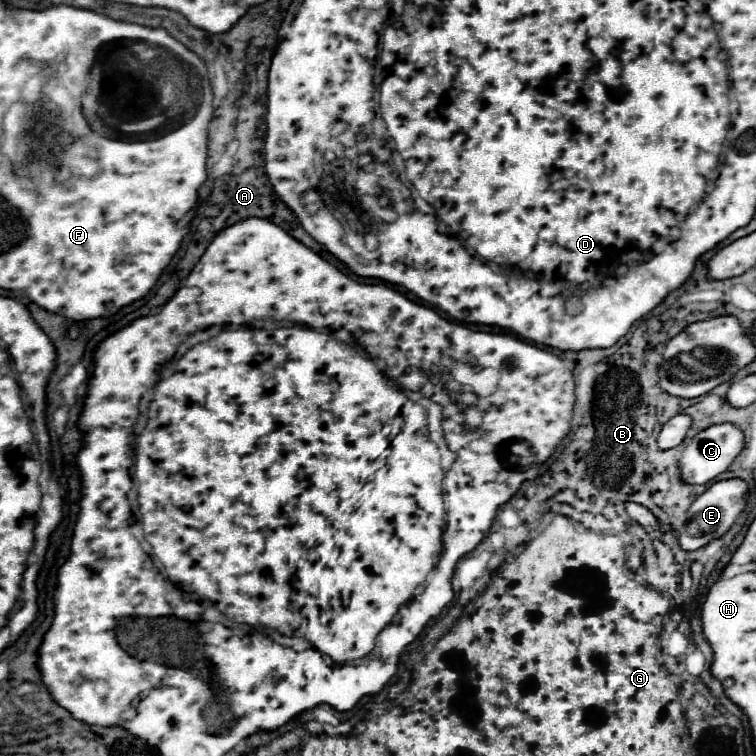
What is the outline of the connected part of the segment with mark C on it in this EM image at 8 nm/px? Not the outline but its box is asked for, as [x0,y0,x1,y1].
[680,423,744,485]

